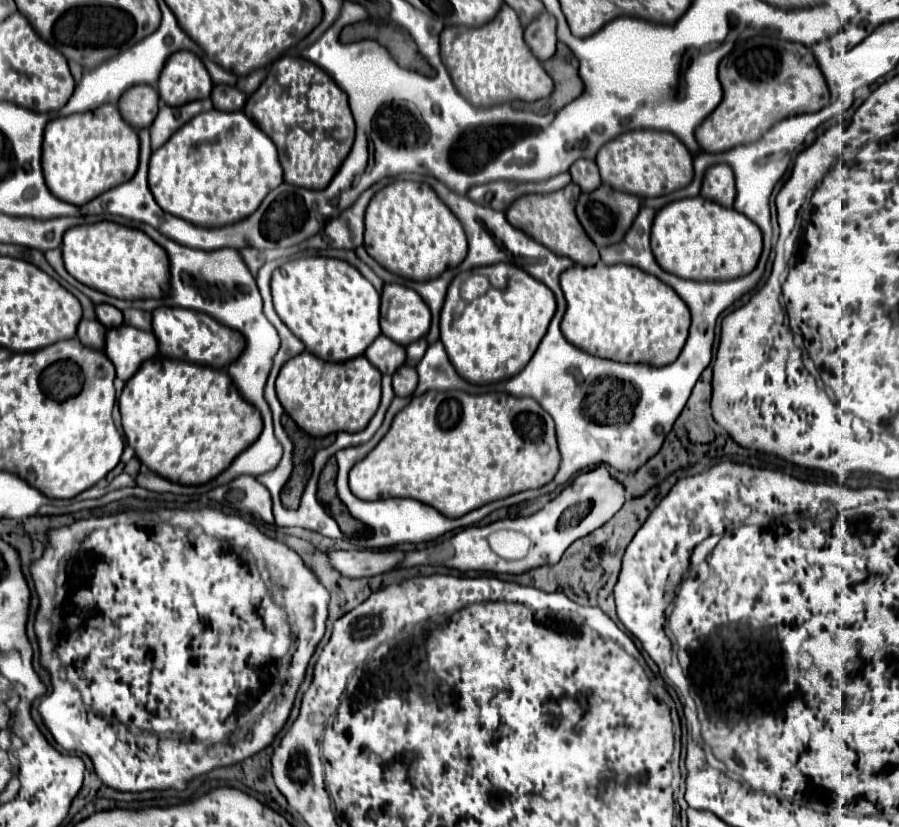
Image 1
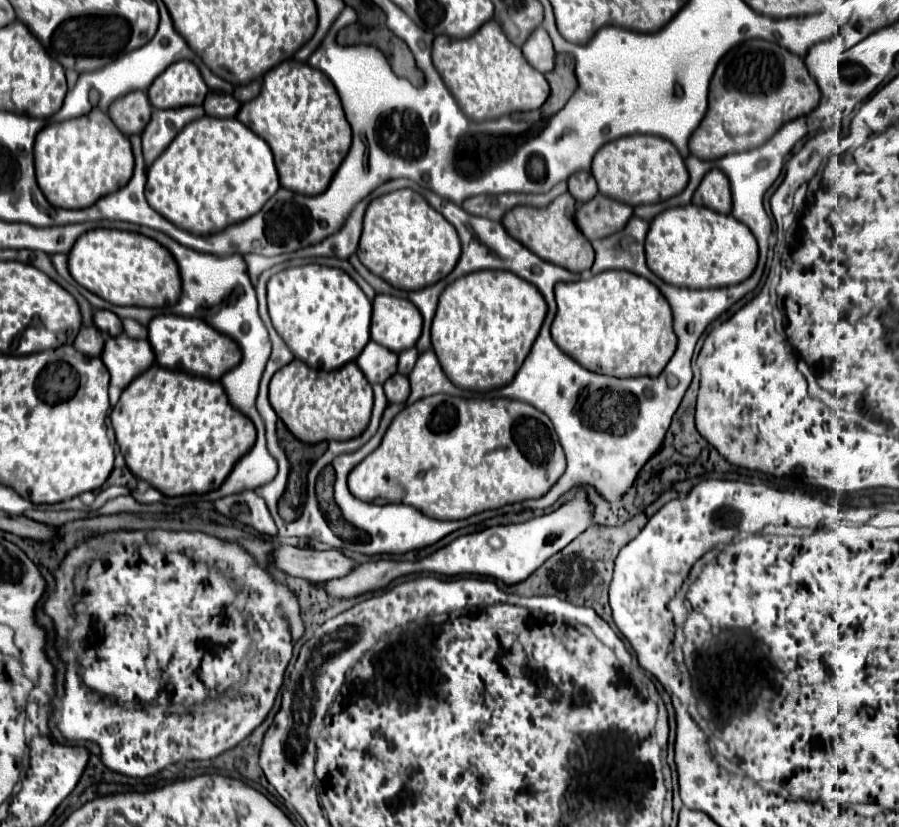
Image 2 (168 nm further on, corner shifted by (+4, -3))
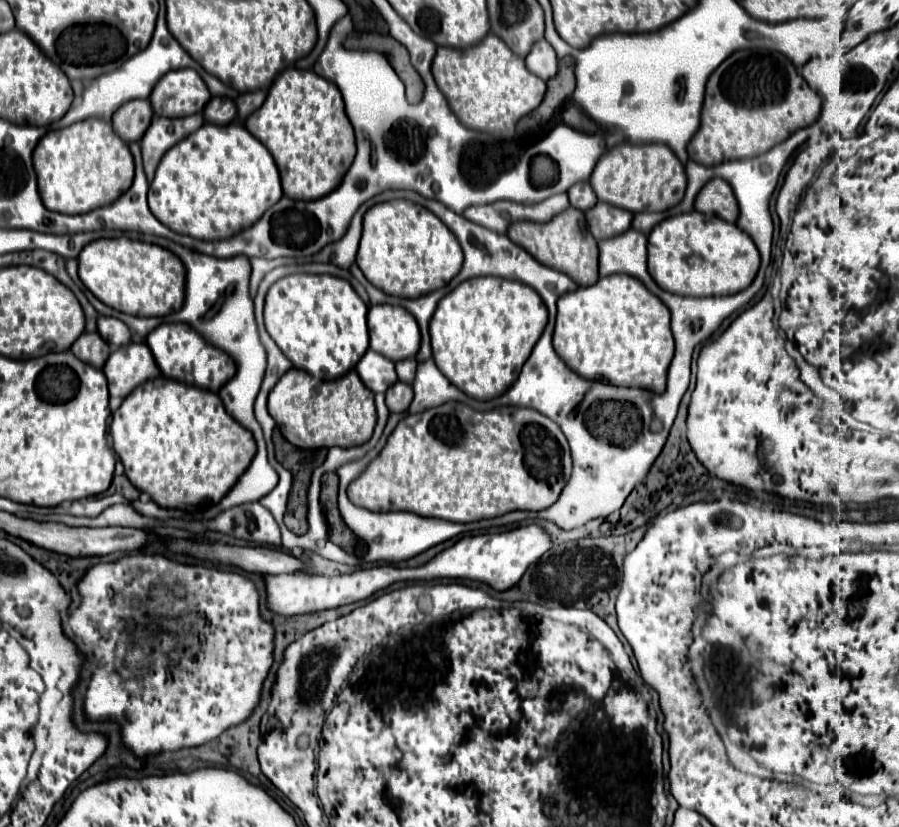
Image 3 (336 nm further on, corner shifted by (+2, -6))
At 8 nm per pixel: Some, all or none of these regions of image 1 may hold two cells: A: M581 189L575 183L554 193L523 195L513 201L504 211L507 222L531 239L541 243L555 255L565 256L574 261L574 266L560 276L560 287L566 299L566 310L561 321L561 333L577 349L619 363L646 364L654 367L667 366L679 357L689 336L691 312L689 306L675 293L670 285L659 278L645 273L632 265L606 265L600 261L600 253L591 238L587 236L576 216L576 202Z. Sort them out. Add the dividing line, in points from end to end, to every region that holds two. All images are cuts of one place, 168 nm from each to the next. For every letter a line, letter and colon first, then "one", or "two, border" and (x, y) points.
A: two, border (600, 263), (589, 266), (583, 266), (578, 263), (574, 264)

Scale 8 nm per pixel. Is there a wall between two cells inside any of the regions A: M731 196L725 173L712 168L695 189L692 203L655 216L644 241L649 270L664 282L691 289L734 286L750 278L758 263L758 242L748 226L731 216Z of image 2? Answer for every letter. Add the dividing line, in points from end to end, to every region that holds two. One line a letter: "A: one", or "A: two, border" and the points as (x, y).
A: two, border (692, 203), (710, 207), (721, 213), (730, 213)

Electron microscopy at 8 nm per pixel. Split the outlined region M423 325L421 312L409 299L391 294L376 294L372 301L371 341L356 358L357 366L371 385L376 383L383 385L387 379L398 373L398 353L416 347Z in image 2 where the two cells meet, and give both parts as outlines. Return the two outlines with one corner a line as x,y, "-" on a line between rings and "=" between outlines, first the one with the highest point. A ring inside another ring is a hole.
376,294
372,301
371,340
393,352
416,347
423,325
417,305
405,297
=
373,340
362,349
356,363
371,385
383,385
387,379
398,373
398,353

